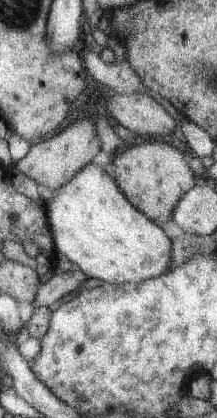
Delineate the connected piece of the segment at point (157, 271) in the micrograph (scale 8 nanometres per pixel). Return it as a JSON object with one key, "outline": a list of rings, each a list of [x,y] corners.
{"outline":[[[88,163],[83,166],[69,181],[66,181],[59,190],[53,192],[51,198],[44,201],[56,256],[67,256],[75,268],[63,272],[55,270],[53,276],[44,284],[39,285],[35,296],[36,307],[49,306],[60,298],[64,298],[74,290],[82,289],[80,284],[89,278],[99,278],[105,283],[139,283],[144,279],[152,279],[170,270],[171,250],[173,243],[162,231],[161,225],[149,219],[139,211],[126,195],[115,184],[110,166]]]}

